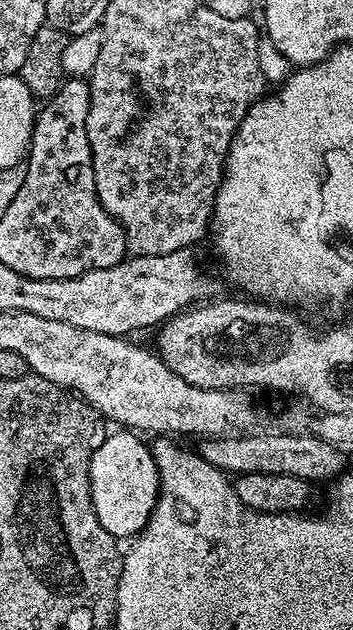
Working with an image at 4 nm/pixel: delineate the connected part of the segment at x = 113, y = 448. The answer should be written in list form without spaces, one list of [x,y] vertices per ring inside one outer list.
[[[115,431],[102,438],[95,446],[91,462],[89,463],[89,483],[91,484],[91,498],[93,511],[97,511],[97,519],[101,519],[101,527],[109,531],[117,539],[134,538],[149,523],[151,512],[155,509],[155,501],[159,497],[159,472],[157,463],[151,454],[151,445],[143,442],[138,432]]]

